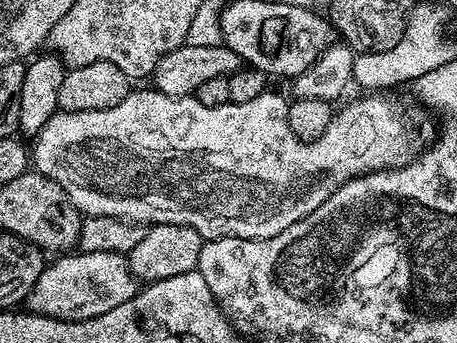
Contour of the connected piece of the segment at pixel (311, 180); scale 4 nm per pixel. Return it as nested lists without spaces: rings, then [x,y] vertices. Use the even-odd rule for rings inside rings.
[[[134,89],[124,97],[124,101],[120,101],[120,105],[112,105],[108,109],[96,109],[95,111],[63,111],[60,109],[44,125],[44,129],[40,129],[40,133],[33,136],[32,167],[44,177],[56,181],[71,199],[75,209],[86,217],[103,215],[104,217],[126,219],[129,223],[139,225],[156,223],[188,225],[192,229],[196,229],[196,233],[200,233],[203,240],[206,241],[223,239],[224,237],[271,239],[276,237],[276,233],[284,233],[284,229],[288,229],[288,225],[296,225],[296,221],[300,221],[304,217],[308,217],[308,213],[320,209],[320,205],[324,205],[324,201],[328,201],[328,197],[332,197],[332,193],[339,191],[349,179],[355,179],[357,175],[369,174],[371,171],[403,167],[413,162],[426,150],[436,135],[436,123],[431,112],[418,105],[409,107],[406,103],[400,103],[393,99],[390,96],[393,94],[390,93],[366,93],[361,96],[363,99],[352,100],[343,111],[341,109],[335,110],[328,129],[324,133],[320,133],[320,137],[316,137],[316,141],[300,141],[300,137],[296,137],[296,133],[292,133],[292,129],[288,129],[288,121],[286,120],[288,99],[282,95],[276,95],[273,91],[268,89],[264,93],[260,93],[260,97],[255,97],[253,101],[228,102],[224,105],[209,107],[208,105],[200,105],[200,101],[193,95],[185,95],[181,99],[180,97],[168,97],[153,89],[147,89],[147,91]]]

